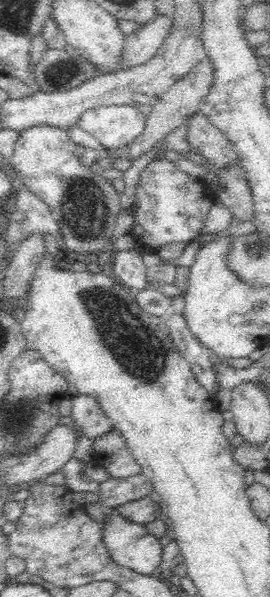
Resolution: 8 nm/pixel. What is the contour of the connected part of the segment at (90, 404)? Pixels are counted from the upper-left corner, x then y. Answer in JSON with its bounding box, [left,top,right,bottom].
[70,393,114,440]

